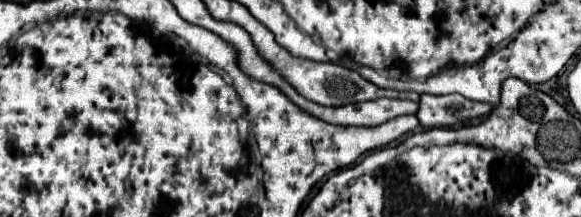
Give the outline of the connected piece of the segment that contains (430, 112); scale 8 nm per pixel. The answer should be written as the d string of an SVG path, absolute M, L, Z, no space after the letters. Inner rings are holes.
M421 94L417 116L423 128L437 128L485 116L491 112L491 108L493 108L491 104L473 102L463 98L461 94L445 94L445 96Z

